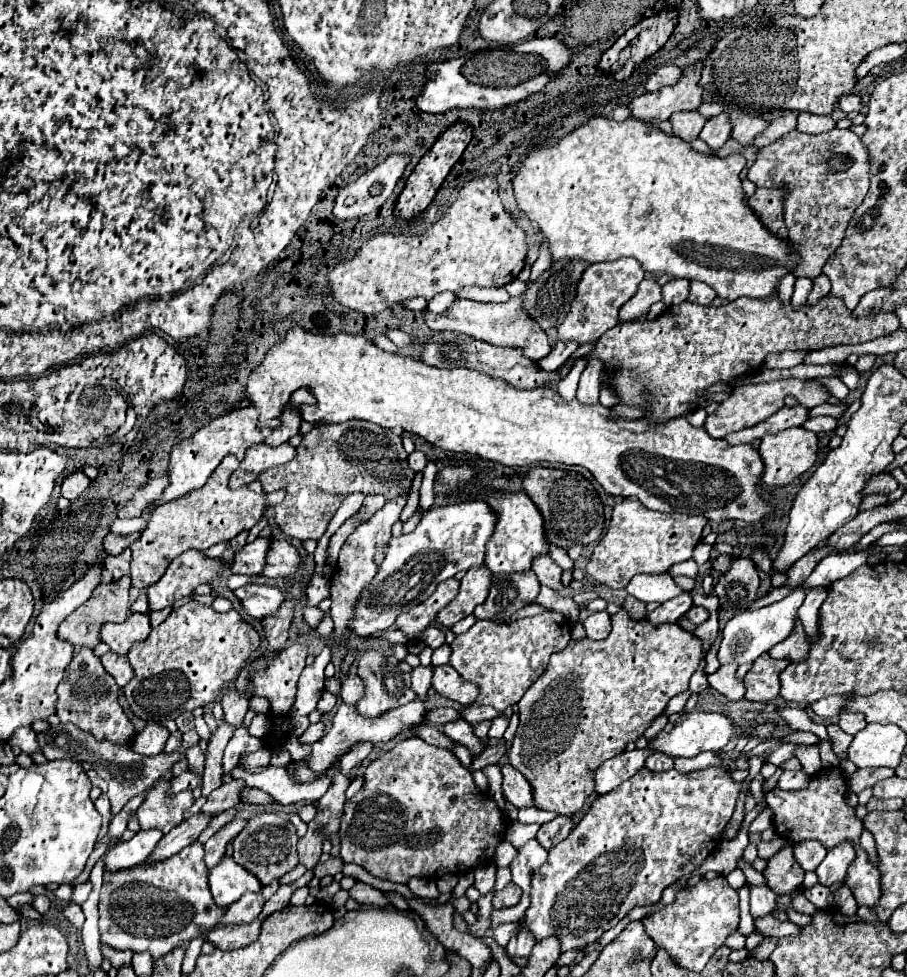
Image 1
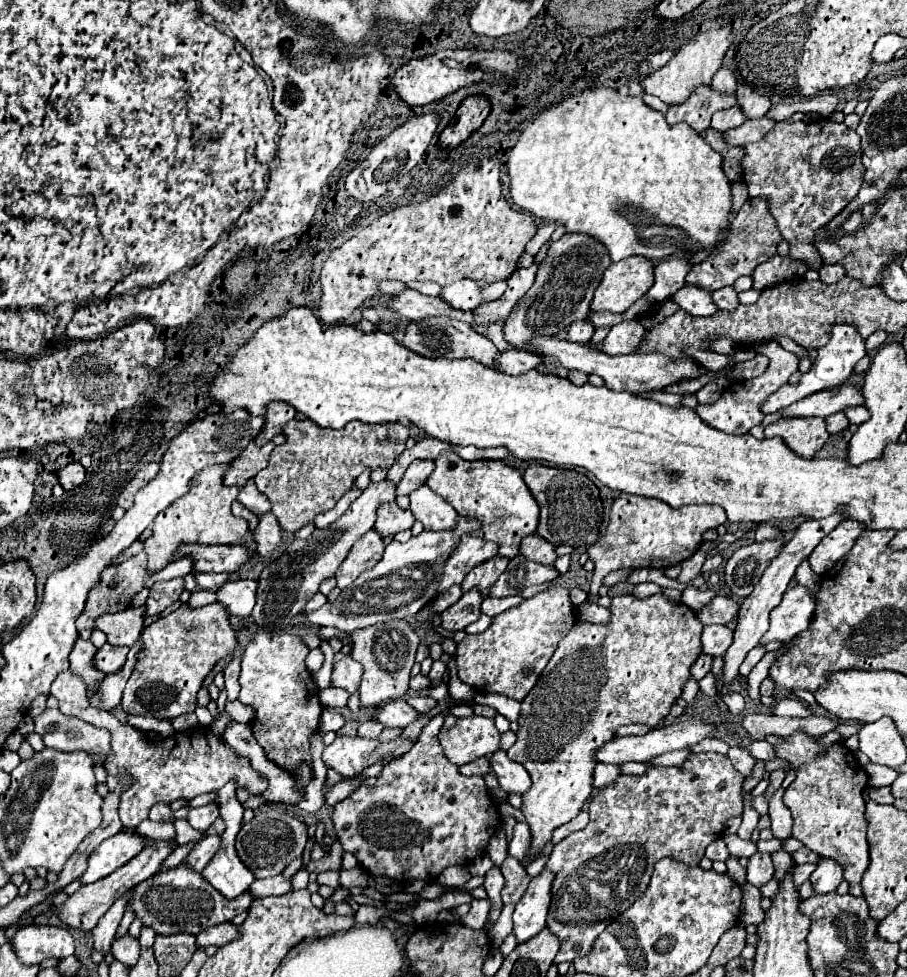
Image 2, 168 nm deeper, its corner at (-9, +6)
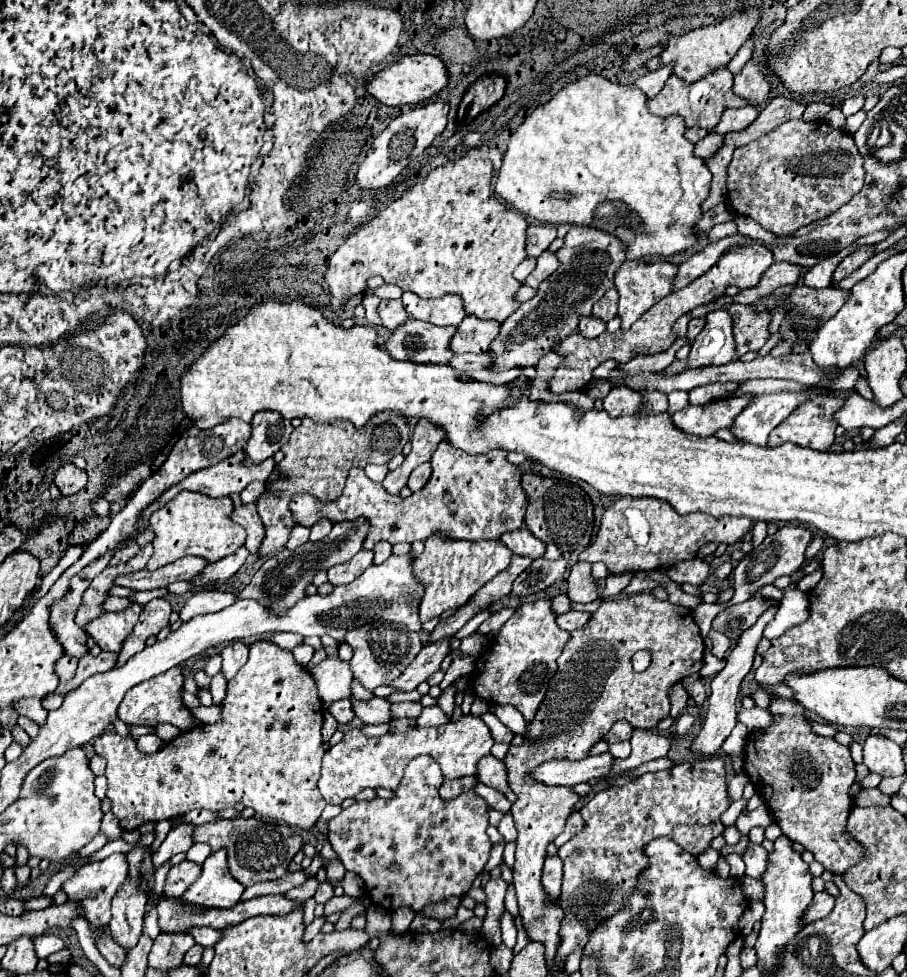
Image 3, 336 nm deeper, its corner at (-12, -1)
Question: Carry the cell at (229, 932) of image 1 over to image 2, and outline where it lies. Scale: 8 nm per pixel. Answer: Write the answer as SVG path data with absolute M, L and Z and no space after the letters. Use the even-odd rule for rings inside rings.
M223 923L223 925L211 927L211 929L203 929L197 935L197 947L203 947L203 949L209 947L209 945L221 947L221 945L229 943L235 937L237 937L237 927L231 925L231 923Z

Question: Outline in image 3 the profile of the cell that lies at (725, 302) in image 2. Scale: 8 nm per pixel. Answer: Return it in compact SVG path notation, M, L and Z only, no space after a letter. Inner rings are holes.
M738 302L728 304L726 312L734 320L734 340L736 340L738 354L746 354L750 350L758 352L770 338L768 312L764 310L764 312L756 314L756 312L752 312L750 306L744 306Z

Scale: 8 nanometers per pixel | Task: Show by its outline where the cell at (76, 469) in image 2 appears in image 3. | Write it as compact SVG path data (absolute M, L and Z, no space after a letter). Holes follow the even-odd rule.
M64 464L54 474L54 484L58 486L58 490L64 496L70 496L70 494L80 492L86 486L86 482L88 482L86 472L80 470L80 468L76 468L74 464Z

